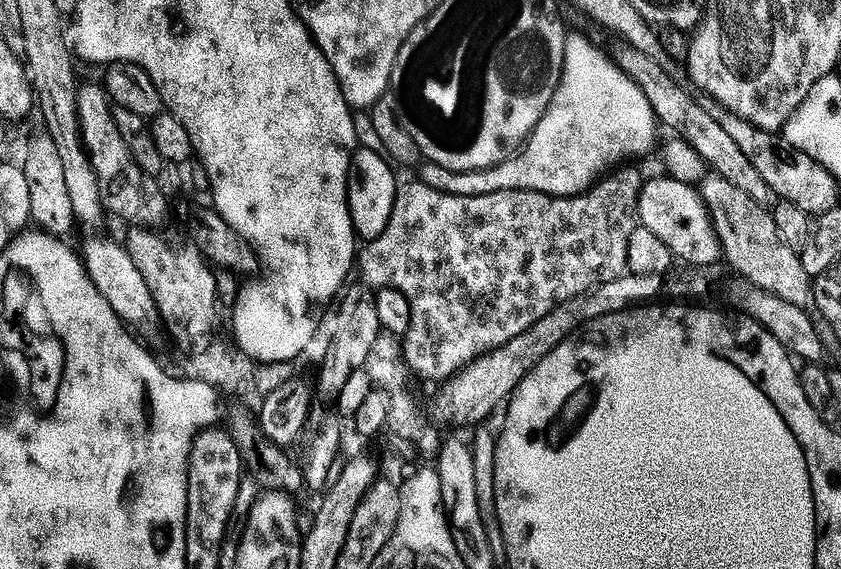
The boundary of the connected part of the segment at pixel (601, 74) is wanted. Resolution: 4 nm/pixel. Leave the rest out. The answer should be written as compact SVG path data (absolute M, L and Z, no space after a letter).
M574 35L567 41L567 56L564 59L562 97L564 105L555 113L554 129L557 136L550 140L551 147L558 148L558 156L552 166L534 184L535 189L548 196L568 197L587 193L615 164L632 162L635 156L644 156L656 144L657 116L646 94L620 68L612 56L595 48L588 40Z

